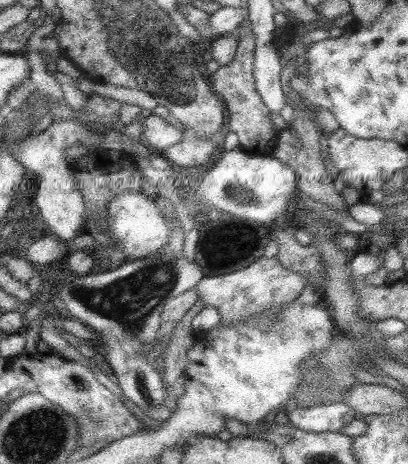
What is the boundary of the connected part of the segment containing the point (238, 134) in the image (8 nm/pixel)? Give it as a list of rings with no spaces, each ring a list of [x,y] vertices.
[[[247,18],[234,28],[239,34],[236,40],[236,49],[231,62],[225,66],[220,66],[209,76],[211,91],[221,99],[229,113],[227,129],[230,131],[232,143],[251,156],[267,155],[270,149],[276,144],[276,132],[271,129],[269,112],[261,102],[258,92],[253,84],[253,49],[254,38]]]

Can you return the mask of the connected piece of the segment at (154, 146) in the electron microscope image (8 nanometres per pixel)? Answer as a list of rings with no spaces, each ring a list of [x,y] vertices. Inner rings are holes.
[[[152,113],[144,114],[145,118],[141,120],[142,142],[155,153],[162,154],[165,149],[174,146],[181,139],[182,133],[163,118],[154,116]]]

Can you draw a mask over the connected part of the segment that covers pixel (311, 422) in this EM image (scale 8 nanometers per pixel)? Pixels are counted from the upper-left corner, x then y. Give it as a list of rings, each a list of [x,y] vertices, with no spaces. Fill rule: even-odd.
[[[341,401],[313,402],[286,413],[291,426],[303,432],[340,432],[355,418],[355,412]]]

